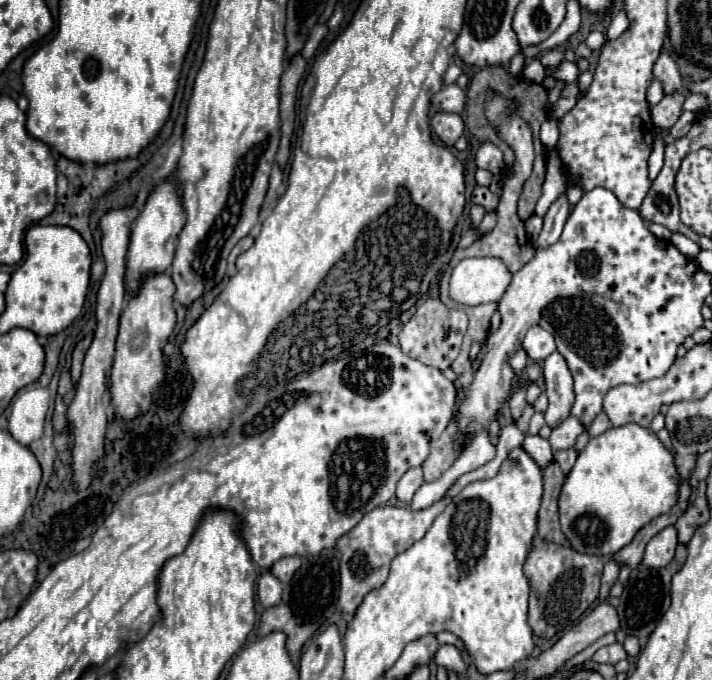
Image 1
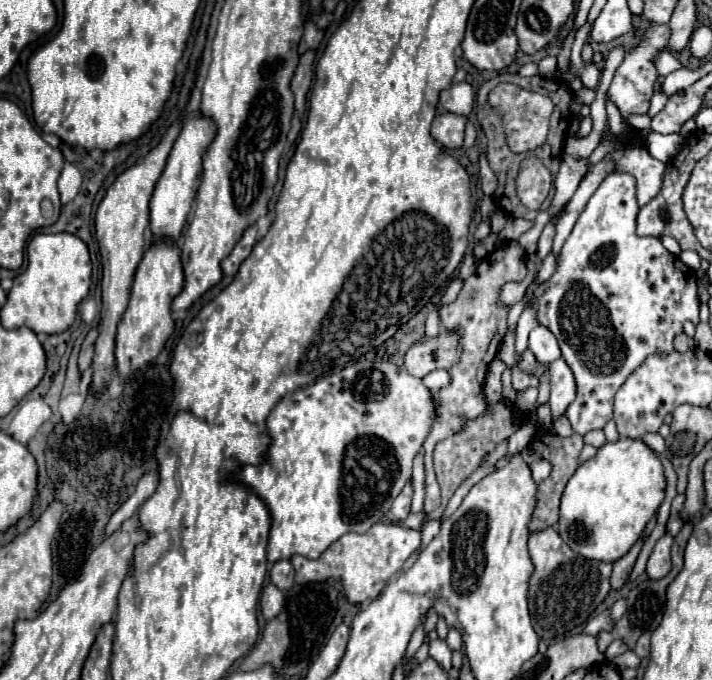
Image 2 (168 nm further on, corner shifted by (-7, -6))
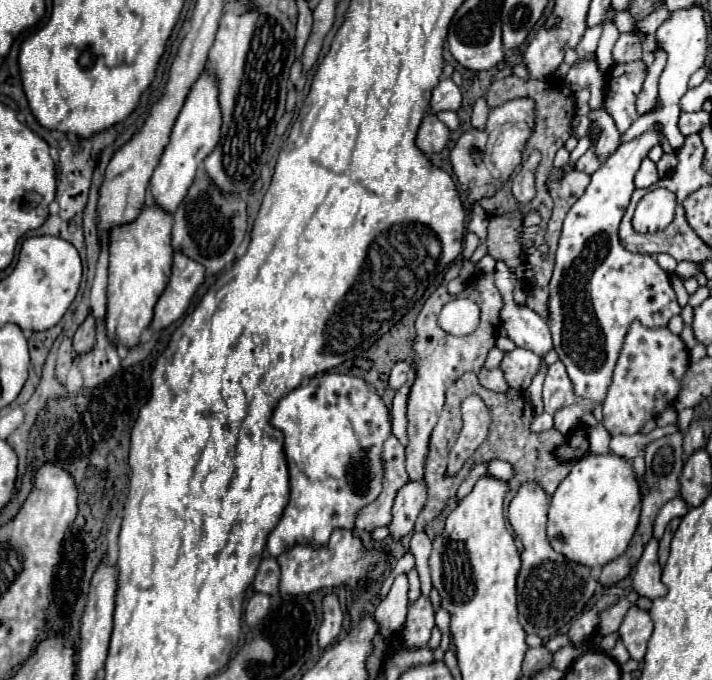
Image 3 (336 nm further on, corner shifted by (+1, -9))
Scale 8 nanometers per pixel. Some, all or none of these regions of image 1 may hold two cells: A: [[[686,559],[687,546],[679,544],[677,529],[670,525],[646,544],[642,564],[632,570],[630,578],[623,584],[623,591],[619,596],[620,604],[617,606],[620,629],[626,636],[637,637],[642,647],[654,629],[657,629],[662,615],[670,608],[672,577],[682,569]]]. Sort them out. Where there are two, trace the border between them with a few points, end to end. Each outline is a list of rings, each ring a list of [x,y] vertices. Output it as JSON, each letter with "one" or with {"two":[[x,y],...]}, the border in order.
{"A":{"two":[[679,544],[675,548],[673,557],[665,566],[652,568],[642,564]]}}

